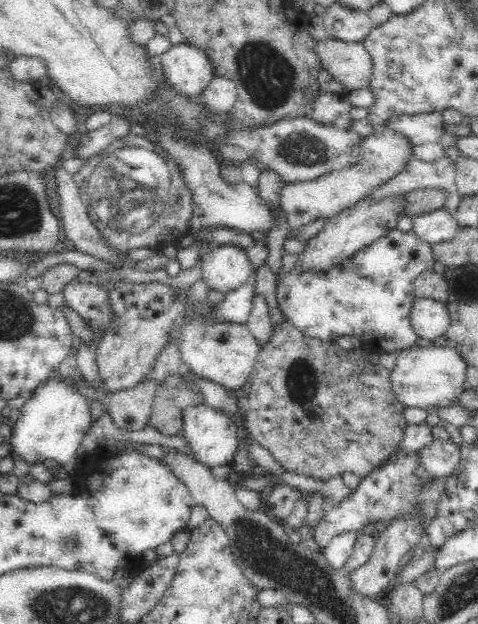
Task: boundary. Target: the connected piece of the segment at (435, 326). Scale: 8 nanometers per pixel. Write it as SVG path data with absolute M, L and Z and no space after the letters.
M416 298L410 317L413 332L428 343L449 329L449 314L444 303L435 299Z

